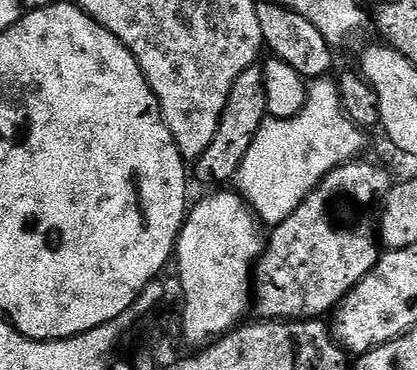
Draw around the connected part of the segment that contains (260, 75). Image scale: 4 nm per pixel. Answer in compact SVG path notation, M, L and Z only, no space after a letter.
M259 64L246 67L238 79L234 79L234 87L230 91L230 99L224 108L222 119L218 123L218 131L211 141L210 147L202 151L202 155L194 163L194 177L208 187L224 187L235 178L242 167L242 159L246 159L246 151L250 151L250 143L254 143L254 135L262 127L268 117L268 100L266 99L266 79L264 70Z

